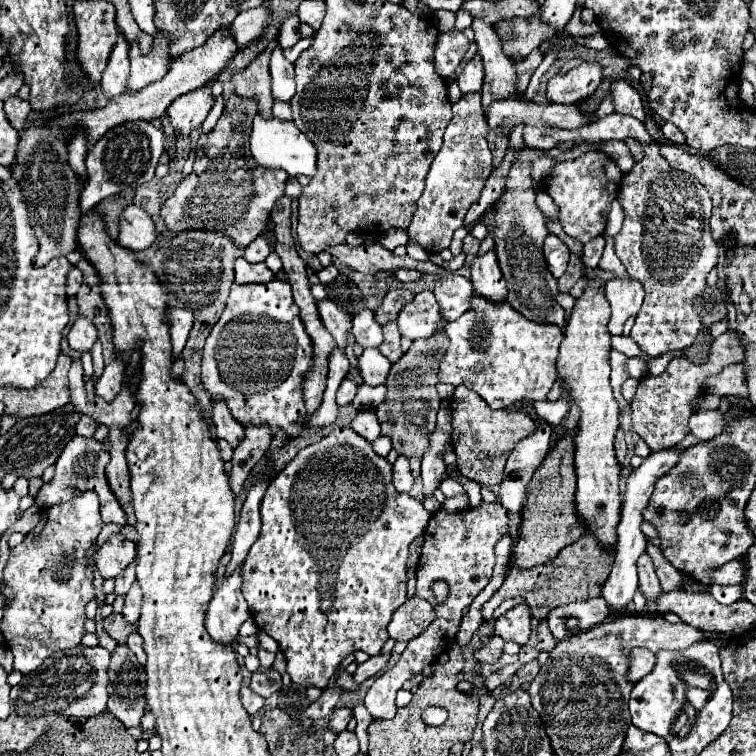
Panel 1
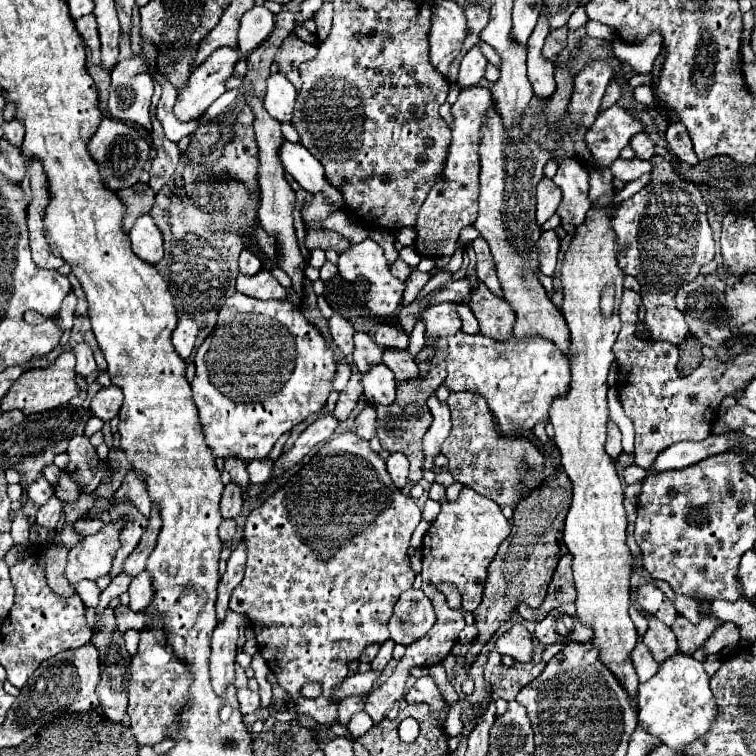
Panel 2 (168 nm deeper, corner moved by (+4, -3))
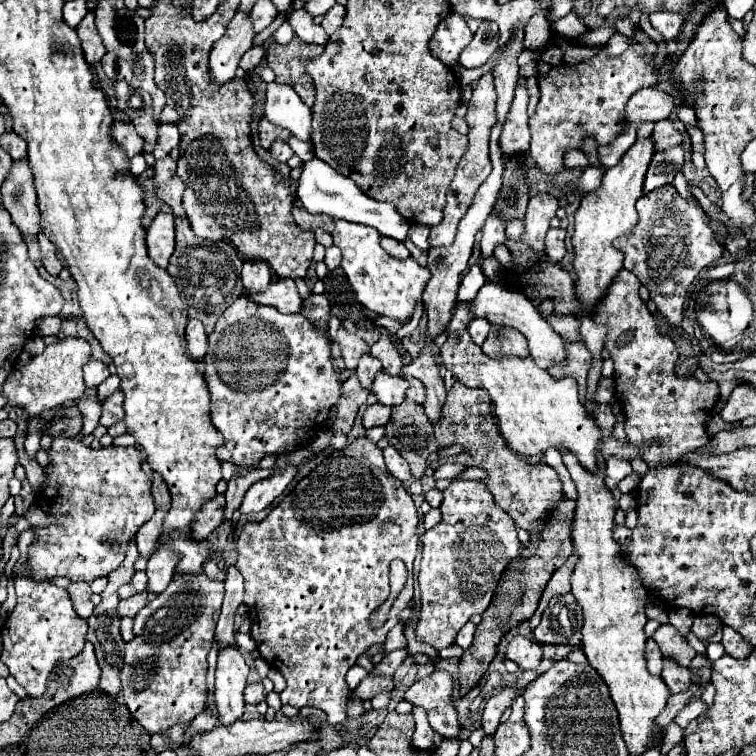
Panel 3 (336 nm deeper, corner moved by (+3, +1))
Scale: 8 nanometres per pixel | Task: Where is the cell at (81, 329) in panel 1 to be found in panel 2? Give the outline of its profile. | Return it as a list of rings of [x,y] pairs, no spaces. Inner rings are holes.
[[[76,343],[72,347],[74,355],[76,355],[76,373],[80,375],[90,375],[92,371],[96,371],[96,361],[94,361],[94,355],[92,355],[92,349],[88,343]]]

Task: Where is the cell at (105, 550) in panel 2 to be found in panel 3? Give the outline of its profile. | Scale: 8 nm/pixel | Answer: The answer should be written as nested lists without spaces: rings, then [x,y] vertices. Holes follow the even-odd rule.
[[[55,437],[51,447],[47,449],[47,455],[49,455],[49,463],[45,467],[45,473],[47,473],[47,479],[45,479],[45,485],[43,489],[35,495],[35,503],[41,511],[45,511],[49,517],[53,517],[55,521],[51,521],[47,527],[35,527],[35,541],[31,543],[29,547],[29,555],[27,555],[27,565],[29,565],[29,577],[33,581],[51,581],[53,577],[67,577],[71,581],[93,581],[97,577],[105,577],[109,575],[111,571],[115,571],[125,555],[127,555],[127,545],[129,541],[135,537],[135,533],[139,531],[139,527],[143,523],[147,523],[153,513],[155,513],[155,505],[153,505],[153,497],[151,497],[151,477],[143,473],[141,469],[141,459],[139,459],[139,451],[135,447],[117,447],[117,445],[109,445],[109,447],[101,447],[101,449],[91,449],[87,445],[83,445],[83,441],[79,437]]]

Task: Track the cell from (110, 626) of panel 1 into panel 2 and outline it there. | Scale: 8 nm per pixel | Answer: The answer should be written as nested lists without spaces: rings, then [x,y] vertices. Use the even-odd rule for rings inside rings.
[[[118,605],[114,609],[114,615],[116,615],[116,623],[118,623],[120,633],[126,633],[128,629],[138,629],[140,631],[144,627],[144,611],[134,613],[134,611],[128,611],[126,605]]]

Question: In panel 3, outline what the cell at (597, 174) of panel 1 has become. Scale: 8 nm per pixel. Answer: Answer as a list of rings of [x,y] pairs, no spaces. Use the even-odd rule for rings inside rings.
[[[587,167],[583,173],[581,173],[581,179],[573,185],[577,189],[583,189],[583,193],[589,193],[589,191],[595,191],[599,185],[601,185],[601,179],[603,179],[603,171],[597,169],[597,167]]]

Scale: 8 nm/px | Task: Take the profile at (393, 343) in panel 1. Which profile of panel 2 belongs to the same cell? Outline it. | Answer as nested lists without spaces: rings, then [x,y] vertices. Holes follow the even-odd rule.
[[[394,347],[384,349],[382,363],[392,369],[396,381],[404,381],[418,375],[418,365],[414,363],[414,357],[406,349],[394,349]]]

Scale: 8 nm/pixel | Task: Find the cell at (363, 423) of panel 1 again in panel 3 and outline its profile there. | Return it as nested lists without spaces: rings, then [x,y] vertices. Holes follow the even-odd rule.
[[[381,403],[377,405],[371,405],[365,409],[363,413],[363,425],[369,429],[369,427],[385,427],[391,419],[391,407],[385,407]]]

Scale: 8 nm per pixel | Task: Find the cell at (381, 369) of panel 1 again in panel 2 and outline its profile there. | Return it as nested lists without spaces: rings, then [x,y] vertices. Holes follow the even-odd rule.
[[[384,363],[370,365],[370,369],[362,373],[362,387],[370,403],[390,405],[396,397],[396,379]]]

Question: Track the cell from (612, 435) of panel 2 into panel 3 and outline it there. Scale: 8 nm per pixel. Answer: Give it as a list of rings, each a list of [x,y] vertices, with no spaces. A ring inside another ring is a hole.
[[[597,405],[595,411],[593,411],[593,417],[595,417],[595,421],[599,423],[599,427],[603,427],[605,433],[613,431],[615,417],[613,417],[613,413],[611,413],[611,405]]]

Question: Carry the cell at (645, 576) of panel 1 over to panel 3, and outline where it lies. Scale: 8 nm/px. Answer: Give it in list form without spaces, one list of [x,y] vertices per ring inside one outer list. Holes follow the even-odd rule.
[[[665,659],[663,663],[663,681],[669,685],[671,693],[685,693],[691,687],[691,675],[689,669],[677,667],[677,663],[671,663],[671,659]]]

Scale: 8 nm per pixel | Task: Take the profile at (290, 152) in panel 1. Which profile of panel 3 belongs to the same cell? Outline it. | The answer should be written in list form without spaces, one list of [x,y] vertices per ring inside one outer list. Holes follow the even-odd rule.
[[[317,157],[303,163],[303,173],[299,177],[297,197],[309,213],[325,213],[329,217],[345,219],[349,223],[369,225],[369,227],[375,227],[383,237],[391,237],[397,241],[405,241],[407,231],[411,227],[411,223],[397,211],[397,207],[393,203],[375,201],[375,199],[363,195],[359,191],[359,187],[349,177],[337,175],[337,171],[333,171],[325,161],[321,161]]]

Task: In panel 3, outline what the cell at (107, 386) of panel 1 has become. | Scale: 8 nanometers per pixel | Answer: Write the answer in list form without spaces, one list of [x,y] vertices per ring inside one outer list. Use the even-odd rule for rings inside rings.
[[[115,391],[111,397],[107,397],[107,399],[103,401],[101,425],[111,427],[113,423],[121,421],[123,417],[125,417],[125,411],[123,411],[123,393],[121,393],[121,391]]]

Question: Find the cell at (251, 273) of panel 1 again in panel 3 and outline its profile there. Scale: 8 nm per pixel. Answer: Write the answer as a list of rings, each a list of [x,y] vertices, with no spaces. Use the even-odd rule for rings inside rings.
[[[273,279],[269,291],[265,291],[265,295],[257,295],[257,303],[275,307],[279,313],[299,313],[303,307],[303,299],[293,279]]]

